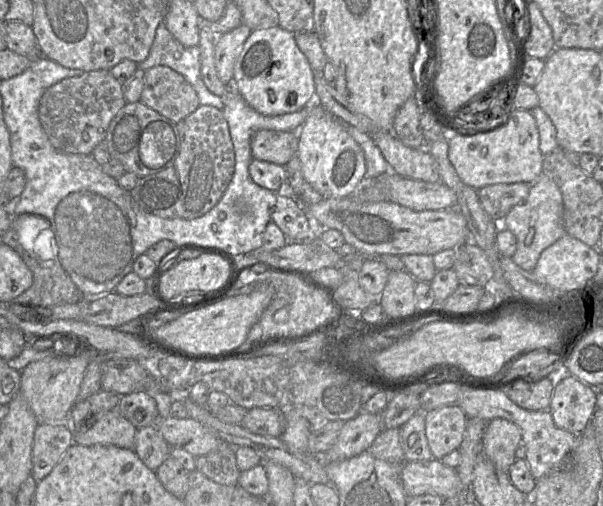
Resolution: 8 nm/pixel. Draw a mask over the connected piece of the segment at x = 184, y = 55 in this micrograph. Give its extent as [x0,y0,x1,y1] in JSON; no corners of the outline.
[138,20,224,108]

